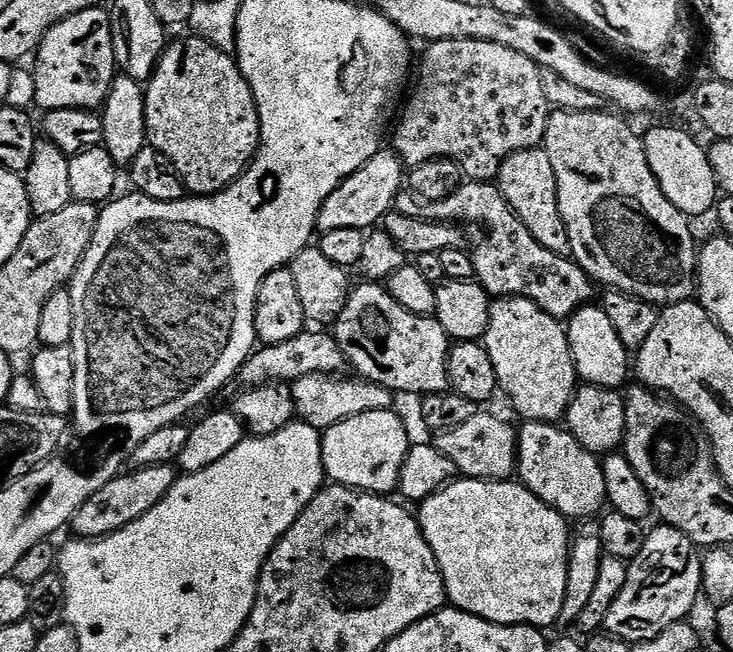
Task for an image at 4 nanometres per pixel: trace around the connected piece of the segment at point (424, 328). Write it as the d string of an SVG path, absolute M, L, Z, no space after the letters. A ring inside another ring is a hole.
M364 282L361 285L361 288L353 287L349 291L346 306L334 325L336 341L351 371L357 377L386 386L394 394L413 392L416 398L423 398L435 392L449 391L450 337L444 327L433 317L410 314L410 310L398 306L398 302L394 302L394 298L388 293L387 287L376 282Z

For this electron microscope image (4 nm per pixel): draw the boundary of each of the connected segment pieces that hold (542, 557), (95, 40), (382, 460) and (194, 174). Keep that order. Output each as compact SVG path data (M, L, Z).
M457 478L444 488L439 488L433 496L419 501L418 519L420 529L430 546L434 550L434 558L440 567L440 573L444 579L444 591L446 600L451 607L459 608L461 612L469 612L483 620L489 620L495 624L529 624L531 628L548 630L548 627L559 621L562 614L562 602L566 598L566 570L568 569L568 550L570 547L570 532L568 536L569 521L558 510L546 506L532 493L529 488L519 482L508 480L469 480Z
M91 8L58 22L44 35L35 60L36 104L41 109L99 109L118 75L111 15L104 8Z
M374 410L366 414L358 414L354 418L346 418L346 422L338 422L323 429L320 441L324 475L333 485L373 494L392 494L399 489L402 462L408 453L410 439L408 440L408 428L396 410Z
M185 34L181 40L176 40L165 47L164 53L160 56L160 61L156 67L156 72L151 80L147 81L144 90L144 102L146 106L146 134L148 135L148 144L157 148L162 154L166 154L166 158L170 158L170 162L174 162L174 170L182 178L185 189L189 193L196 196L214 196L223 188L228 188L234 181L242 175L252 163L256 156L256 151L260 149L260 119L258 118L258 106L254 94L250 90L250 86L246 82L246 78L240 72L240 65L229 53L218 50L214 46L210 46L210 42L206 42L201 36L193 36Z

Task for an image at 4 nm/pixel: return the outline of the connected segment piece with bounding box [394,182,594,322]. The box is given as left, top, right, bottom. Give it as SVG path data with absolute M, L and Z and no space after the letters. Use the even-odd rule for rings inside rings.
M466 182L450 198L441 200L420 200L411 190L401 191L396 198L395 211L406 214L406 218L455 222L460 226L468 223L485 228L488 233L484 241L471 253L476 271L476 280L487 290L489 297L507 298L524 296L534 306L546 310L554 319L567 321L578 309L591 305L594 281L586 275L579 264L568 256L559 256L534 238L526 226L514 214L510 202L502 198L499 187L492 182Z

